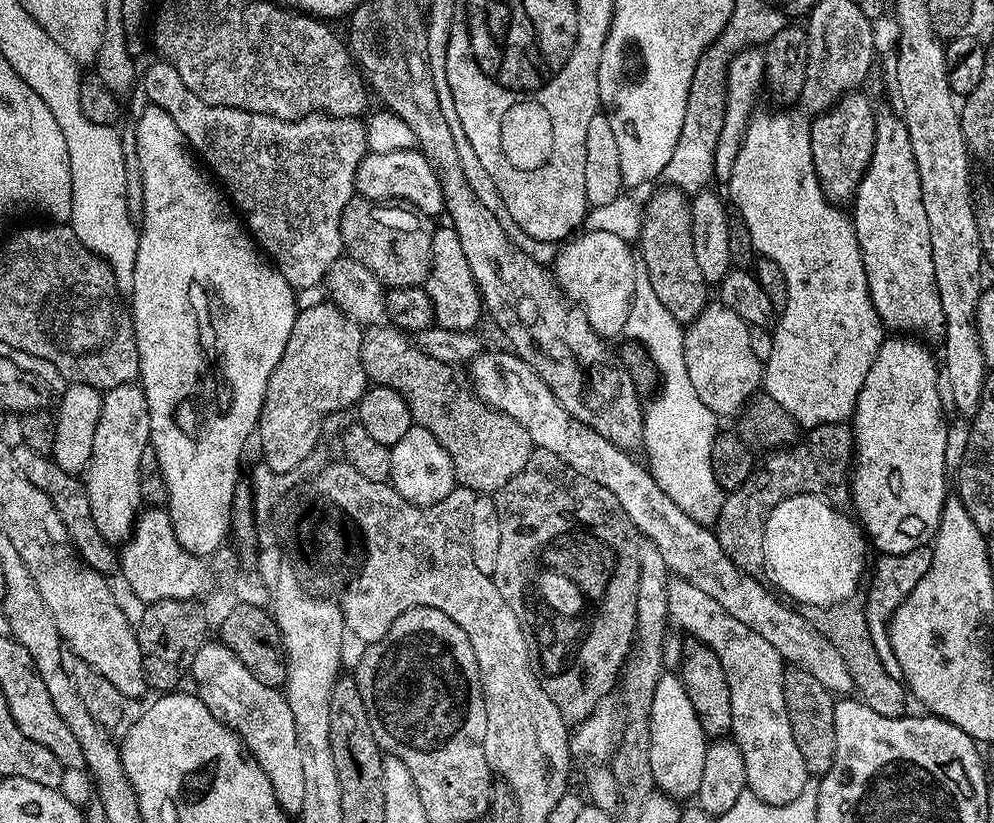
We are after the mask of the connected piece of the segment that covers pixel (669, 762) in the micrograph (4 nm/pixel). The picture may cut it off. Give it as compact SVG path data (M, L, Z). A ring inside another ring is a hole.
M661 675L654 686L648 718L650 765L655 787L677 802L691 801L698 786L702 786L702 769L706 763L706 750L710 740L698 722L698 714L694 714L694 706L690 706L688 691L684 689L684 681L679 675Z

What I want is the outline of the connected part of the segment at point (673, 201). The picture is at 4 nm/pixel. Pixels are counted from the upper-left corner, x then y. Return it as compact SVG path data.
M660 186L649 200L643 201L644 225L640 231L638 247L644 255L642 266L648 272L650 286L662 301L662 306L674 314L681 326L691 320L710 303L710 286L702 278L698 258L694 258L694 234L692 233L692 206L689 197L678 188Z

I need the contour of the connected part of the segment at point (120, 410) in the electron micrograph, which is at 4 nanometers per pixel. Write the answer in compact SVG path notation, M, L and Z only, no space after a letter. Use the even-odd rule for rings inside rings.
M136 382L107 389L103 393L103 398L102 414L98 418L98 430L94 430L94 450L86 469L86 477L88 476L86 487L90 498L90 510L94 514L94 524L102 534L102 538L110 542L123 542L132 535L137 515L142 508L138 478L142 450L150 446L150 410L146 406L144 389Z

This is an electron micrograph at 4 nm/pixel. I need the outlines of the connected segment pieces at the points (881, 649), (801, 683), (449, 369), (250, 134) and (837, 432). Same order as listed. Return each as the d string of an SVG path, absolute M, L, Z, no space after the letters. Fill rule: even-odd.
M928 544L918 546L906 554L894 554L893 556L881 555L876 569L872 572L872 581L866 585L868 597L866 598L866 626L870 626L870 639L874 642L874 650L878 650L878 658L882 658L882 666L886 666L887 672L894 678L904 675L902 666L898 666L898 658L894 654L894 646L890 642L888 625L892 622L892 615L902 606L902 602L922 582L926 570L930 570L932 550Z
M789 667L784 673L784 690L786 710L789 712L790 728L793 731L795 745L806 762L809 777L819 778L826 775L830 766L834 766L836 739L834 738L834 706L836 700L833 693L818 682L806 670Z
M391 323L369 324L363 329L363 334L360 343L362 366L369 381L375 387L389 388L402 394L406 406L410 406L413 421L419 427L430 430L430 434L434 434L434 438L438 438L442 444L442 450L446 450L450 456L459 487L468 488L477 494L495 494L502 486L506 486L506 482L510 482L510 478L514 478L514 474L522 470L522 466L526 466L534 447L530 434L526 434L526 430L522 430L514 418L482 403L471 387L456 377L457 369L453 365L438 362L438 358L430 358L430 354L423 352L410 339L409 333L401 332Z
M155 63L142 72L142 88L144 84L147 103L165 108L170 118L174 118L178 130L182 130L187 138L189 148L207 165L210 172L212 167L211 175L222 185L252 239L276 265L282 278L290 282L293 290L317 287L327 274L328 267L340 259L344 252L340 229L342 210L346 210L348 203L354 199L356 171L362 158L369 153L365 121L354 116L327 114L283 120L237 108L204 104L202 98L198 98L198 94L194 94L194 90L190 90L182 78L178 78L178 70L174 70L174 66Z
M847 423L843 424L819 424L816 428L809 428L791 446L777 448L769 451L763 457L764 460L753 467L752 473L742 482L742 486L731 489L724 497L724 505L720 516L714 521L714 531L722 550L731 556L743 571L756 574L761 571L764 563L763 556L763 532L767 524L767 518L776 506L784 499L794 495L810 495L808 488L812 488L812 480L820 480L820 488L826 494L831 493L828 487L828 476L843 476L846 481L850 476L850 465L854 459L854 437L852 429Z

